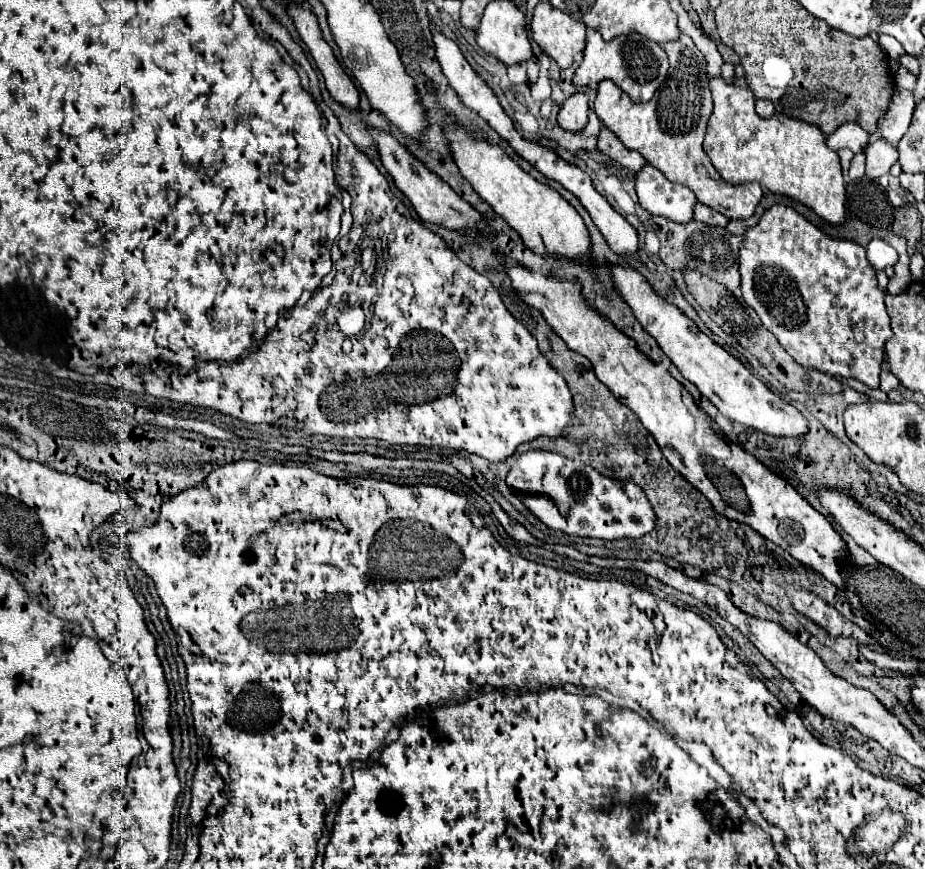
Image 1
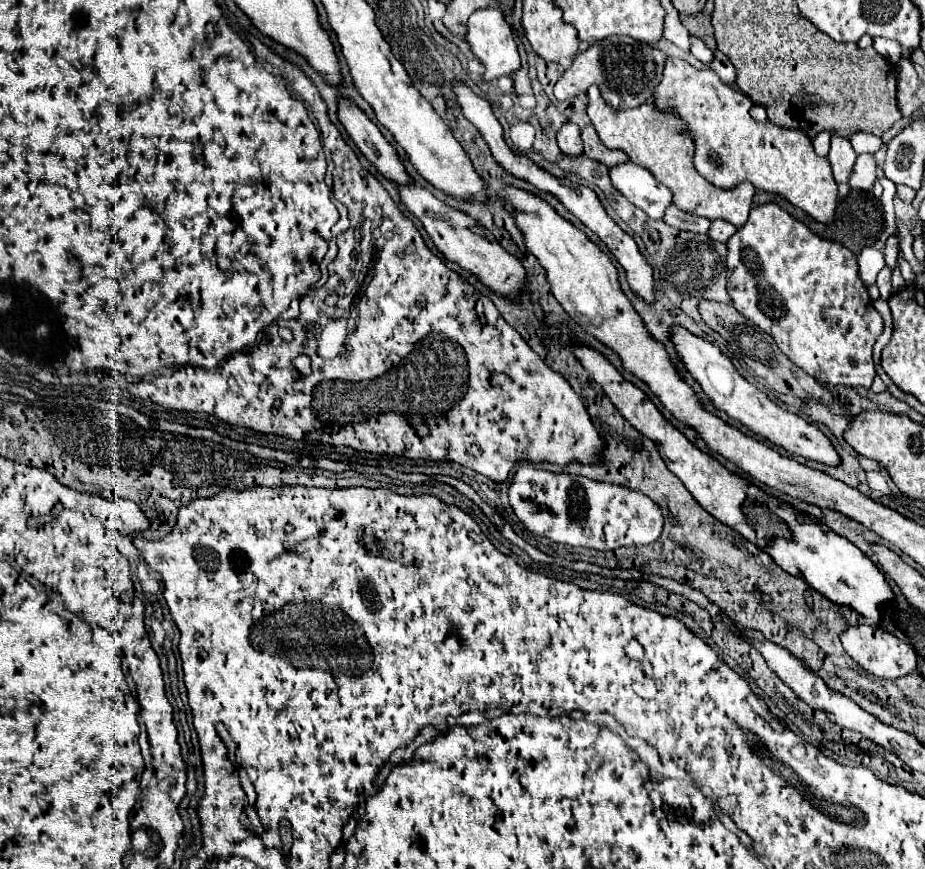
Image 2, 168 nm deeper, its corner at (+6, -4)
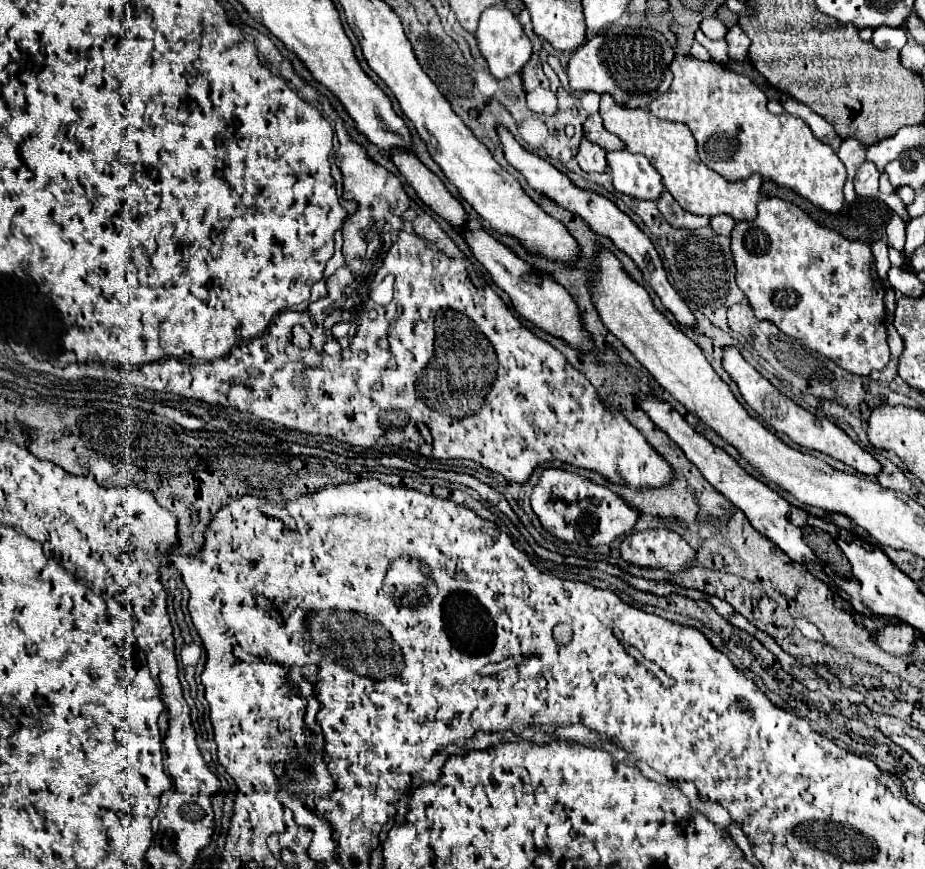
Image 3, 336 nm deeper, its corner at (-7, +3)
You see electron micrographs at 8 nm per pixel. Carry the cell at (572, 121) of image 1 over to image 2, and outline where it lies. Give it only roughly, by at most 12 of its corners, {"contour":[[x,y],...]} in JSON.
{"contour":[[563,125],[557,143],[567,157],[583,155],[579,127]]}

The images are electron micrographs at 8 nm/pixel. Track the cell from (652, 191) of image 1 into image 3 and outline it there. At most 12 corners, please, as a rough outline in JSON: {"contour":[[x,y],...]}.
{"contour":[[620,150],[606,160],[618,192],[656,202],[662,176],[646,156]]}

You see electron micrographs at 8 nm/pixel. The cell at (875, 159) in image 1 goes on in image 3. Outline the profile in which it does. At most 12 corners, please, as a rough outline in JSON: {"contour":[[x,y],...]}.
{"contour":[[866,162],[856,170],[856,194],[878,194],[876,164]]}

